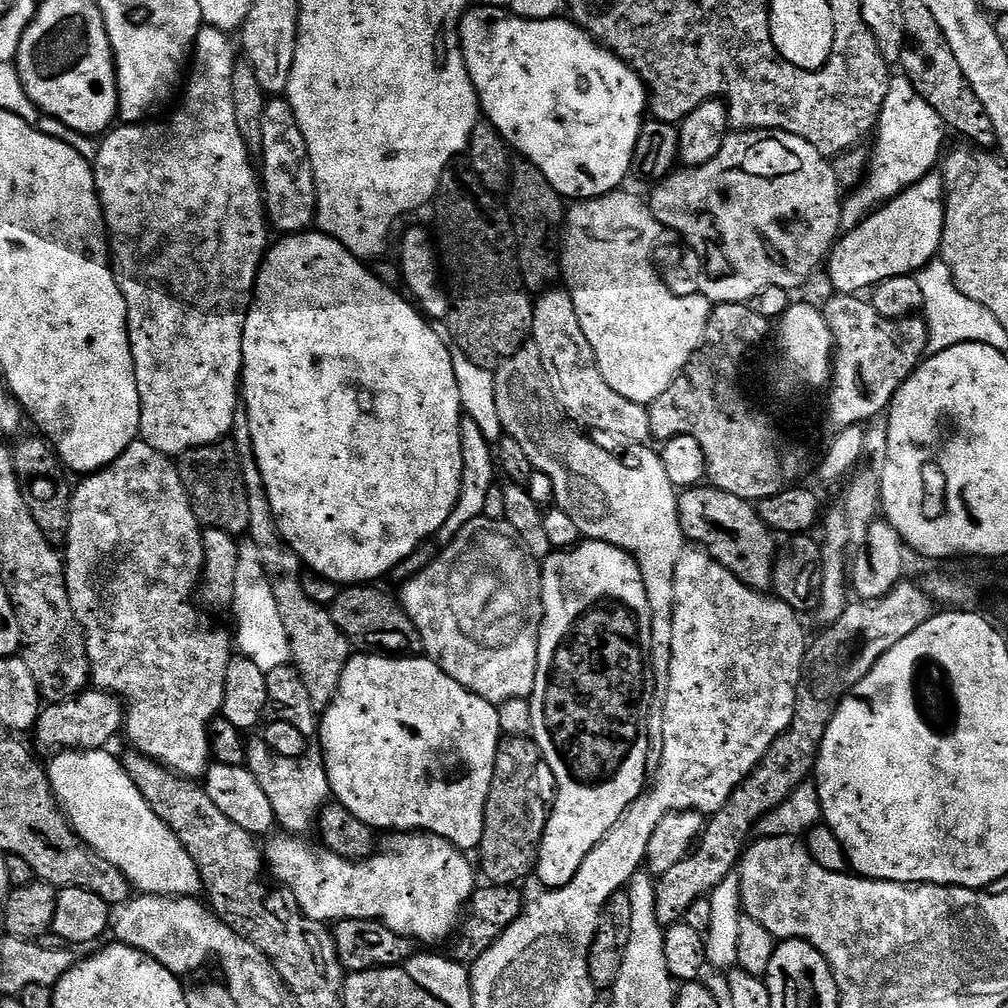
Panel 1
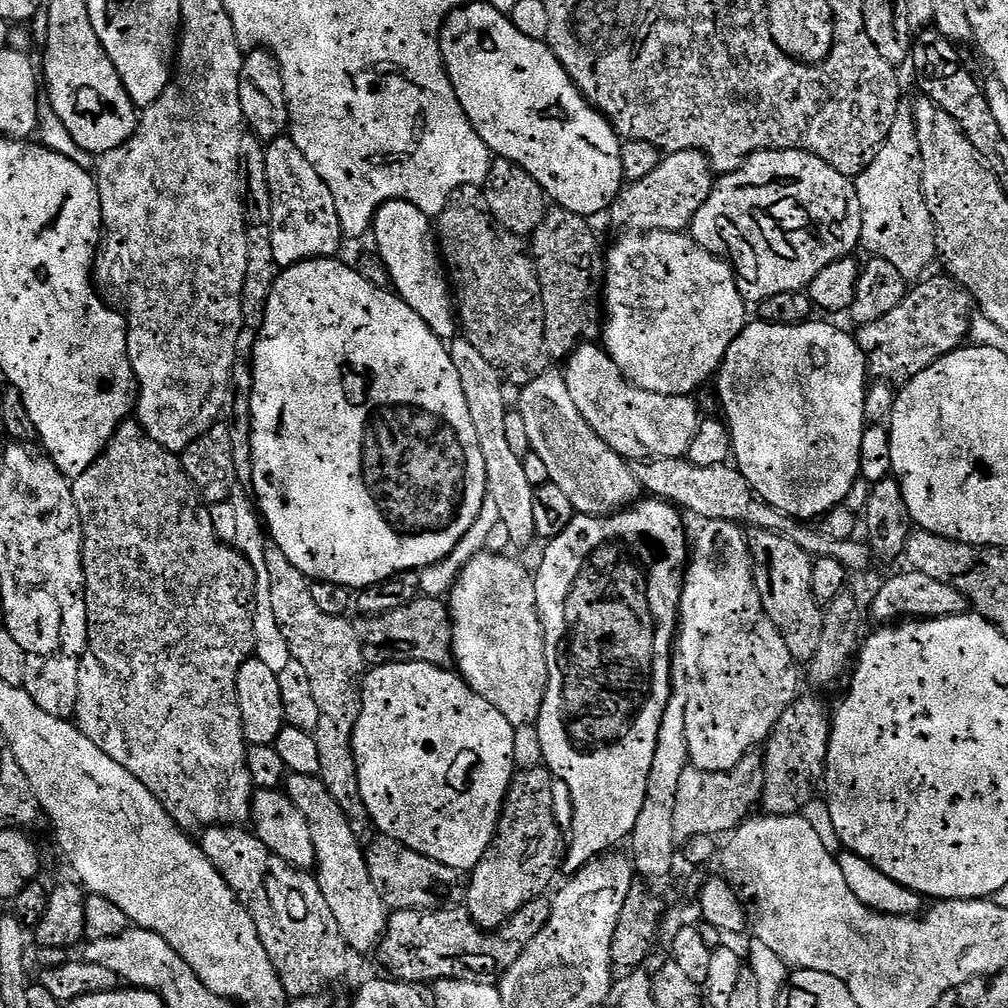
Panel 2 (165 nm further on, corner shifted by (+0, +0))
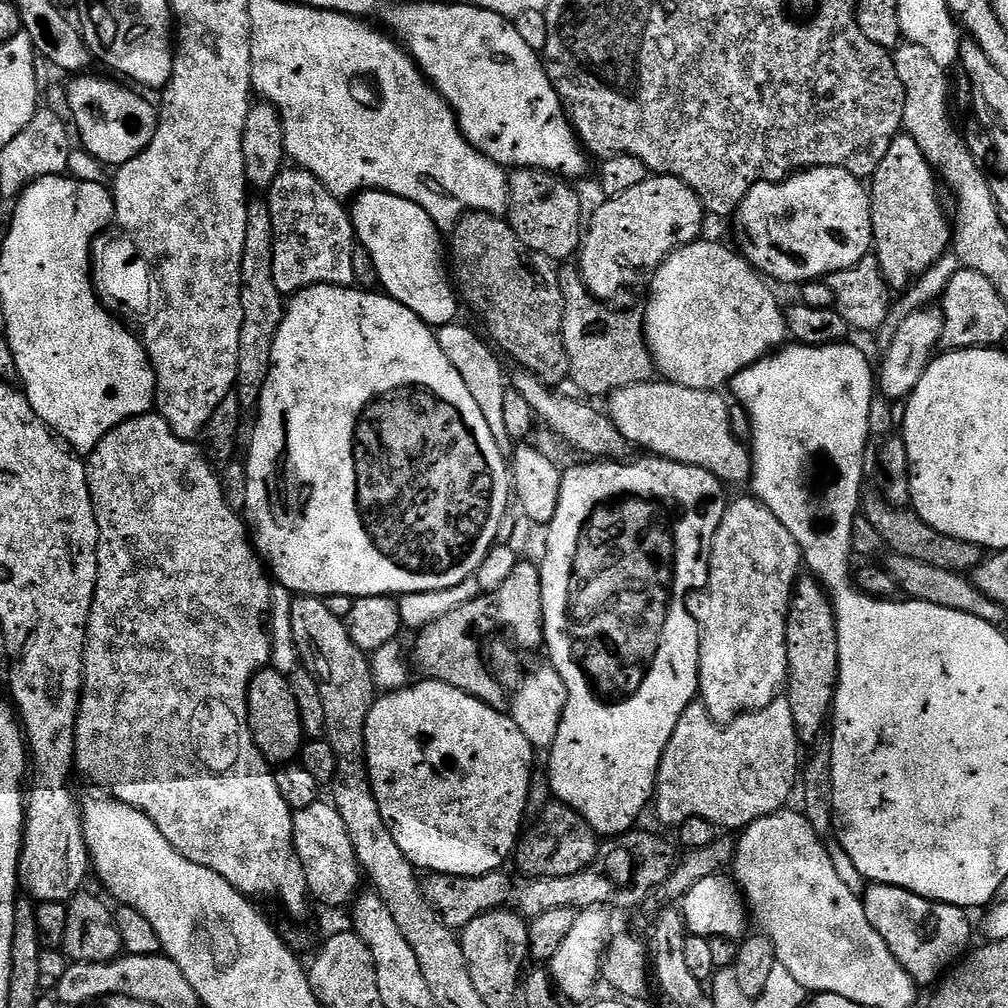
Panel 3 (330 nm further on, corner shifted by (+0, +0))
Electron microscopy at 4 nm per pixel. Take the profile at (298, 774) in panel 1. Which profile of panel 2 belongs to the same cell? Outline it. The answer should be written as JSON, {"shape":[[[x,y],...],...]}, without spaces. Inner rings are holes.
{"shape":[[[291,774],[286,780],[286,791],[310,826],[310,839],[314,842],[316,855],[314,875],[322,890],[322,898],[326,898],[334,919],[338,921],[342,938],[353,953],[375,953],[387,929],[390,912],[378,890],[374,890],[374,878],[368,869],[366,848],[361,837],[354,834],[346,814],[342,814],[342,806],[334,802],[330,790],[326,790],[319,776]]]}

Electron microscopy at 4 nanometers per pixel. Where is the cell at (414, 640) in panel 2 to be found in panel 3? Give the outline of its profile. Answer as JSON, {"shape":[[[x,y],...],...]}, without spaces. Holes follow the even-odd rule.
{"shape":[[[521,559],[514,566],[513,573],[506,582],[491,593],[492,604],[483,604],[483,599],[470,600],[458,609],[450,610],[436,621],[421,627],[415,633],[416,645],[410,648],[410,656],[421,668],[423,675],[429,680],[446,682],[474,698],[478,698],[486,706],[503,709],[506,704],[506,688],[496,680],[488,680],[486,656],[480,653],[480,639],[484,636],[484,628],[496,620],[496,624],[504,630],[524,628],[524,624],[536,624],[536,608],[542,608],[542,582],[540,570],[535,563]]]}

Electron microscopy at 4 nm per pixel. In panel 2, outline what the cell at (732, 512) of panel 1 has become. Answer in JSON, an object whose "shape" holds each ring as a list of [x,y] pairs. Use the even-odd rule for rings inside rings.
{"shape":[[[756,530],[748,536],[748,549],[752,555],[752,573],[756,579],[756,589],[762,598],[762,606],[774,622],[778,634],[782,634],[782,642],[786,642],[786,650],[797,662],[809,662],[818,652],[818,646],[821,644],[822,624],[824,608],[814,594],[812,585],[812,565],[813,557],[806,554],[806,550],[798,550],[794,542],[786,542],[786,538],[778,538],[778,534]]]}

